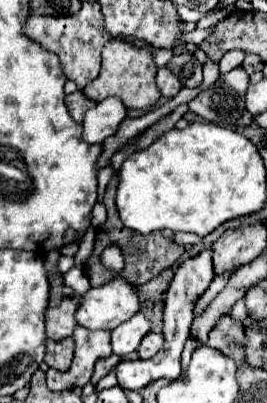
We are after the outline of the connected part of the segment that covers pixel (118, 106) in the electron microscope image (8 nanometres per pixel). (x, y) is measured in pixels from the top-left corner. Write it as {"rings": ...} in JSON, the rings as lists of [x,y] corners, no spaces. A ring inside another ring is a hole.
{"rings":[[[107,97],[85,113],[83,119],[83,139],[87,143],[103,143],[107,137],[115,135],[121,121],[127,117],[127,107],[121,99]]]}

